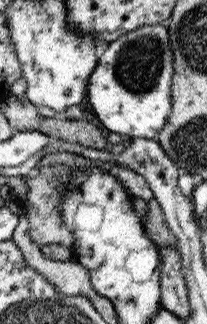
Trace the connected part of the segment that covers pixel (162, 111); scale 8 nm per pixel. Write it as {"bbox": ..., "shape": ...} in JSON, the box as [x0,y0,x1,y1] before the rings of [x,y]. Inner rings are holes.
{"bbox":[86,24,171,139],"shape":[[[155,24],[126,32],[109,44],[104,44],[98,62],[89,75],[86,86],[87,102],[96,120],[109,133],[131,138],[155,139],[169,117],[169,78],[171,78],[171,56],[167,28]]]}

